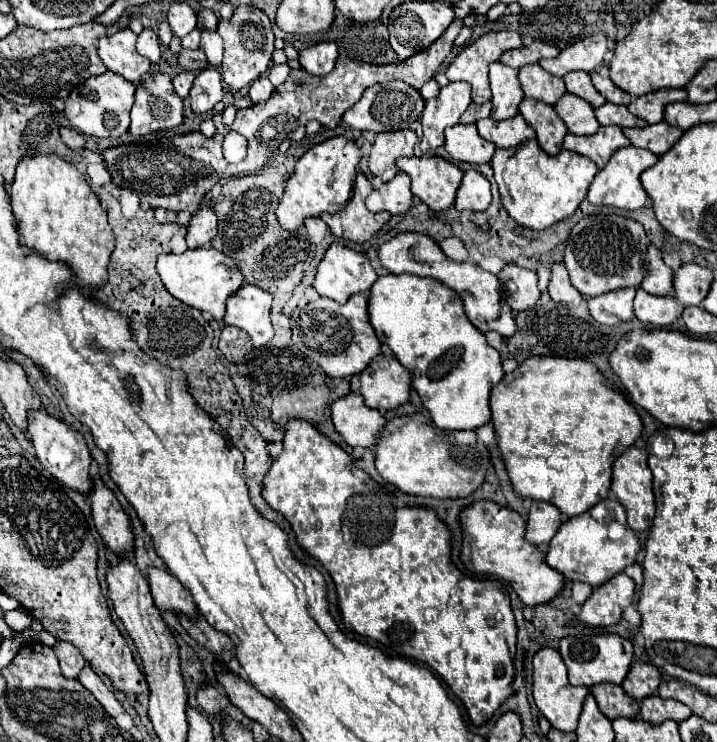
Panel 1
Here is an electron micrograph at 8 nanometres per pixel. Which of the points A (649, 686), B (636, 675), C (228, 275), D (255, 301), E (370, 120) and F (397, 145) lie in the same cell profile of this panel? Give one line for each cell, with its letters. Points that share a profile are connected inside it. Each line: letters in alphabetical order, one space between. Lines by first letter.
A B
C
D
E
F

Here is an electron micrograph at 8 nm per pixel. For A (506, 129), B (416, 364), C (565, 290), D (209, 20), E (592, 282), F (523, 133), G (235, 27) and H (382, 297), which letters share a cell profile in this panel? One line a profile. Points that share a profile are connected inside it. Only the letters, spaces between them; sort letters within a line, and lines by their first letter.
A F
B H
C
D
E
G

